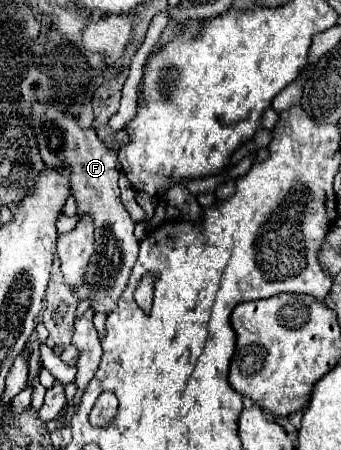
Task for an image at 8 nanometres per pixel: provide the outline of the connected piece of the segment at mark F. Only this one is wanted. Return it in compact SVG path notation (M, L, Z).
M48 102L32 104L30 124L38 140L38 150L46 168L70 170L72 196L76 198L78 212L92 216L96 228L94 230L96 252L88 266L86 282L78 286L74 292L80 298L92 298L94 302L92 308L96 312L110 312L116 306L120 294L124 292L130 272L138 258L138 240L134 238L136 222L130 218L130 214L120 202L118 156L96 136L94 128L82 128L72 114L58 110L54 104Z

